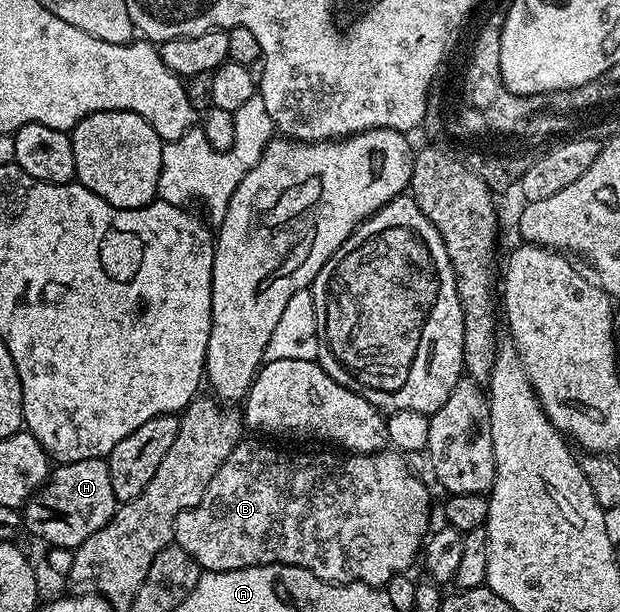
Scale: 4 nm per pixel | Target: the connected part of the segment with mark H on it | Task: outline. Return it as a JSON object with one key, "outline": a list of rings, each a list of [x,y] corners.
{"outline":[[[85,458],[81,462],[59,464],[47,477],[47,483],[23,505],[21,509],[22,527],[31,531],[39,540],[44,540],[51,548],[76,549],[89,538],[89,534],[97,534],[101,526],[105,526],[113,518],[117,501],[113,494],[113,481],[109,478],[109,466],[103,458]]]}

